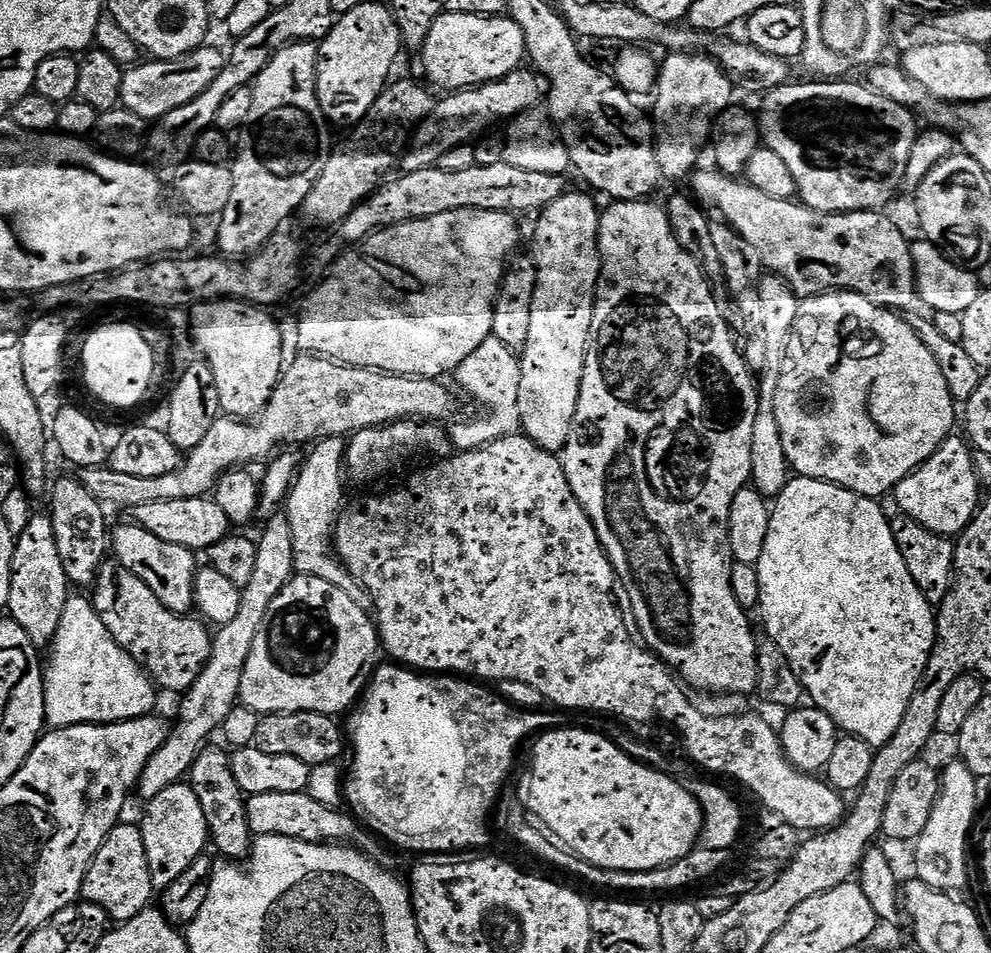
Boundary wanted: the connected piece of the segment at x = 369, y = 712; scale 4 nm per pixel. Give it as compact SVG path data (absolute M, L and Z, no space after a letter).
M384 666L377 667L374 675L371 677L370 683L367 685L366 691L363 693L362 699L359 701L358 707L351 713L352 716L352 736L350 732L350 756L352 752L352 773L347 773L346 776L346 804L348 800L348 804L352 809L350 809L351 815L355 817L357 821L365 829L371 830L377 837L385 836L386 839L389 840L392 844L397 844L400 848L405 848L408 852L460 852L456 854L464 854L467 848L484 848L488 844L488 839L491 838L492 832L488 829L488 819L493 819L494 809L497 807L498 801L505 791L504 783L508 780L508 775L512 772L512 763L516 760L516 751L520 748L520 743L523 742L524 739L527 738L531 732L539 733L541 730L548 730L553 727L552 720L548 716L543 716L543 711L540 710L525 710L519 706L513 706L509 701L505 700L503 695L491 692L491 687L485 686L480 682L464 682L468 684L459 684L459 679L456 678L433 678L428 674L421 674L416 670L409 670L404 666L391 666L392 668L384 668Z

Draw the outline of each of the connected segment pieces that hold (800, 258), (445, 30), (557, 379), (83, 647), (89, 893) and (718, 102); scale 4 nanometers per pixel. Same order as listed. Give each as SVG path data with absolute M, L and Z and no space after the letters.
M719 170L712 172L697 171L691 177L691 191L695 199L705 209L713 213L721 212L723 219L732 225L754 250L758 250L760 260L769 273L784 279L797 296L818 296L829 290L857 292L870 298L882 308L905 310L917 303L916 271L912 257L912 244L904 237L904 232L883 211L874 212L838 212L829 214L797 202L795 199L779 200L762 194L753 184L740 178L725 176Z
M445 10L428 28L418 51L423 79L433 89L445 88L443 91L448 94L506 78L526 60L522 26L507 14L479 16Z
M566 190L550 206L539 213L536 233L532 236L530 255L536 261L538 282L534 290L534 306L530 310L530 335L520 356L522 386L518 386L518 410L523 435L539 448L553 454L564 447L574 410L578 406L584 359L590 338L590 322L594 322L596 287L600 281L600 214L601 209L587 191Z
M69 595L51 652L44 673L44 719L49 729L75 724L117 724L119 720L147 716L155 709L152 707L158 689L151 676L114 642L87 595Z
M121 822L105 838L98 854L90 862L84 879L83 899L101 908L109 921L123 922L134 918L153 903L154 889L150 882L150 866L146 866L146 842L134 823Z
M691 51L665 55L658 68L654 97L654 135L660 175L665 181L684 180L697 171L700 151L709 143L716 117L733 103L734 81L711 56Z

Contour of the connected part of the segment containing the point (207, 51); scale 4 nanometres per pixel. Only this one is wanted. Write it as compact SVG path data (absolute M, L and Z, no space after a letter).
M208 47L195 48L193 52L187 52L173 60L156 60L156 73L152 80L126 78L120 86L120 104L141 116L144 121L154 122L170 110L190 102L213 82L225 63L224 52L220 53L218 49Z

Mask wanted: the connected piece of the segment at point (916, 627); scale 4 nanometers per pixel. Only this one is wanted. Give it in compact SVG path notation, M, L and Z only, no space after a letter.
M805 476L789 479L788 484L775 497L771 505L769 529L766 533L765 549L755 564L758 582L760 583L760 602L758 613L764 619L767 639L772 640L782 654L786 654L786 662L794 666L794 674L798 674L800 685L804 687L807 699L815 707L820 708L835 722L841 733L857 736L864 740L873 750L881 748L890 738L894 738L894 730L902 723L906 714L906 706L910 706L910 698L920 685L922 674L928 665L932 647L936 644L936 618L933 605L926 602L922 590L914 586L914 578L910 578L910 570L906 570L906 562L902 562L902 554L898 554L898 542L894 542L892 525L889 517L879 508L875 499L860 496L836 484L827 484L821 480L811 480Z

